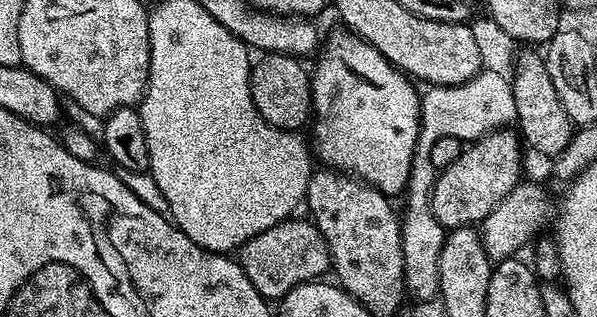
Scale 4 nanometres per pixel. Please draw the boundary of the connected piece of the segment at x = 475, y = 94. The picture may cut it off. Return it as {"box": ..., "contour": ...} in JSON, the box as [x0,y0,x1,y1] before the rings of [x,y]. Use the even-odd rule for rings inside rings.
{"box":[400,70,516,301],"contour":[[[482,70],[474,78],[458,86],[433,84],[420,97],[420,133],[412,159],[412,169],[404,199],[400,233],[402,234],[402,262],[404,286],[413,301],[434,299],[440,295],[440,255],[446,230],[432,213],[432,186],[437,169],[432,167],[430,150],[438,138],[458,138],[475,142],[492,130],[507,129],[516,119],[514,90],[507,75]]]}

